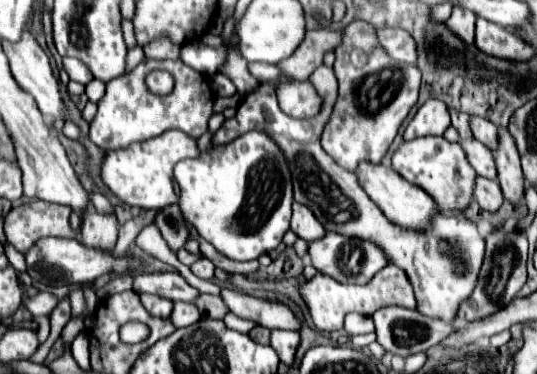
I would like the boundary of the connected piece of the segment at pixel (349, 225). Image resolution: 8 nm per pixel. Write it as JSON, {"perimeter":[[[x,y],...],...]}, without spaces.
{"perimeter":[[[322,64],[318,70],[314,70],[310,82],[322,98],[322,108],[316,116],[308,120],[296,120],[284,114],[274,98],[274,90],[260,84],[256,92],[248,94],[242,100],[236,116],[226,120],[224,126],[214,134],[214,144],[230,144],[238,136],[252,130],[266,132],[278,144],[290,166],[294,200],[308,206],[326,230],[378,242],[378,246],[386,250],[390,262],[400,266],[408,274],[418,298],[418,312],[430,318],[454,320],[458,302],[472,294],[478,270],[484,260],[484,238],[480,236],[476,222],[456,214],[440,214],[438,218],[434,218],[434,230],[430,230],[430,234],[402,230],[400,226],[388,222],[382,210],[366,196],[356,174],[342,170],[320,146],[320,134],[330,118],[330,110],[336,98],[336,76],[333,68]]]}

